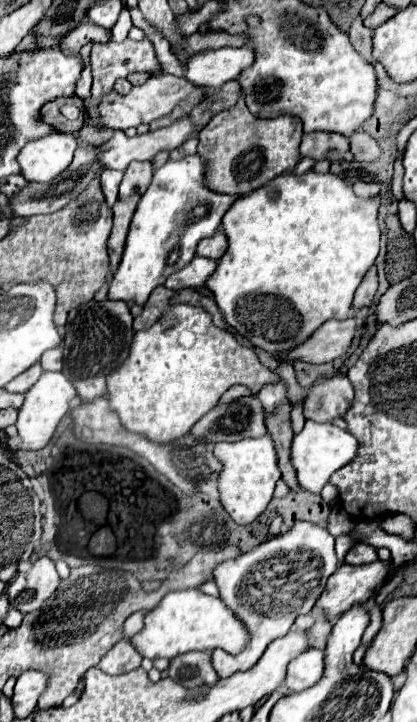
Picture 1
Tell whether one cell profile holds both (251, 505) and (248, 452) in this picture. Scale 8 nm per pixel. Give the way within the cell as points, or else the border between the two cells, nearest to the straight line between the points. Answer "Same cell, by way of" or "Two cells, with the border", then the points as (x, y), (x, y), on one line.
Same cell, by way of (254, 502)

